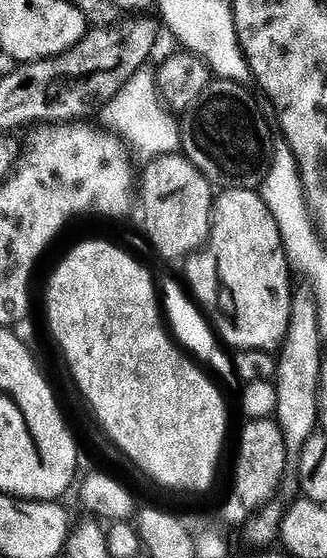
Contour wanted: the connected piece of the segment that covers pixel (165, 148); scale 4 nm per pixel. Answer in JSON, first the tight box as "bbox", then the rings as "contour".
{"bbox":[116,67,182,161],"contour":[[[145,67],[138,70],[132,81],[122,85],[122,89],[119,90],[116,98],[117,105],[117,134],[124,139],[138,157],[140,155],[144,161],[150,161],[163,155],[175,154],[180,149],[180,139],[182,143],[180,123],[158,98],[156,74],[153,68]]]}

